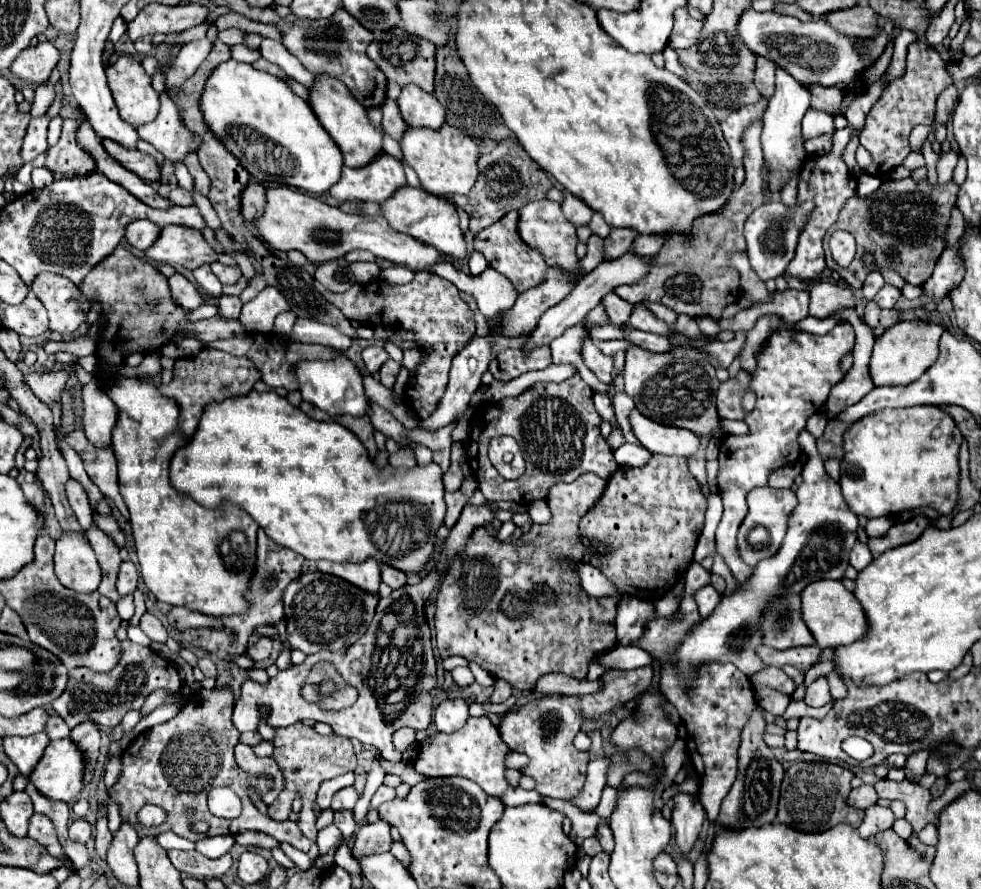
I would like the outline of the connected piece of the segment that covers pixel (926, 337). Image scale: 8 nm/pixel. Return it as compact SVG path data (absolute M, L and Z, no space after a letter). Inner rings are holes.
M902 321L886 329L882 337L876 339L872 359L870 359L870 377L874 385L910 385L916 381L938 357L938 341L946 328L932 321Z

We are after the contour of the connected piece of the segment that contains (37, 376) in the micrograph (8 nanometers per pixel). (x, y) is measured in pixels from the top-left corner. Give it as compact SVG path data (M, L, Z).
M62 367L58 371L32 371L28 375L24 375L24 383L32 389L32 393L44 401L44 403L52 403L56 399L60 399L60 393L70 377L72 369Z

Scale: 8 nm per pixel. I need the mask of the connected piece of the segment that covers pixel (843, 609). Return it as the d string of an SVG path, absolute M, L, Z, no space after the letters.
M820 579L802 591L802 617L812 631L820 649L836 649L836 645L850 645L860 641L868 633L868 621L858 599L846 591L840 581Z

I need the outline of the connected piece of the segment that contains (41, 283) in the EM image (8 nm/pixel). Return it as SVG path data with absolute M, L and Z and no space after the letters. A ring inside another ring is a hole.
M38 273L32 283L32 291L48 311L50 331L70 335L86 323L90 301L66 277L56 273Z

